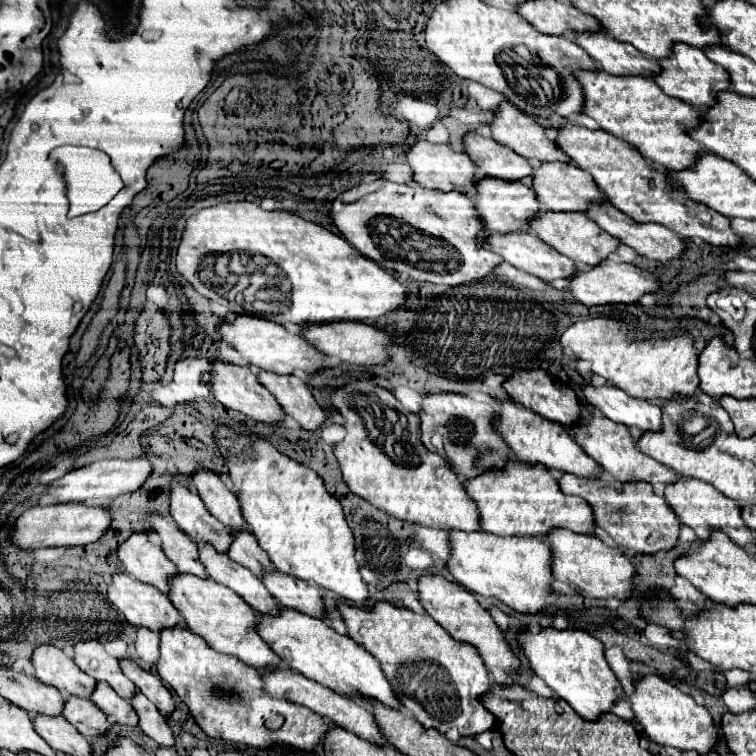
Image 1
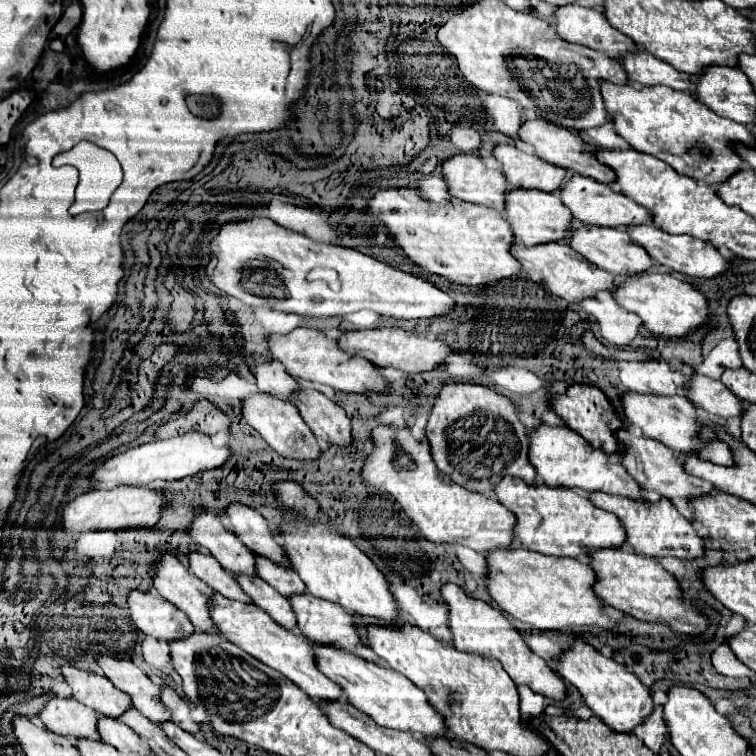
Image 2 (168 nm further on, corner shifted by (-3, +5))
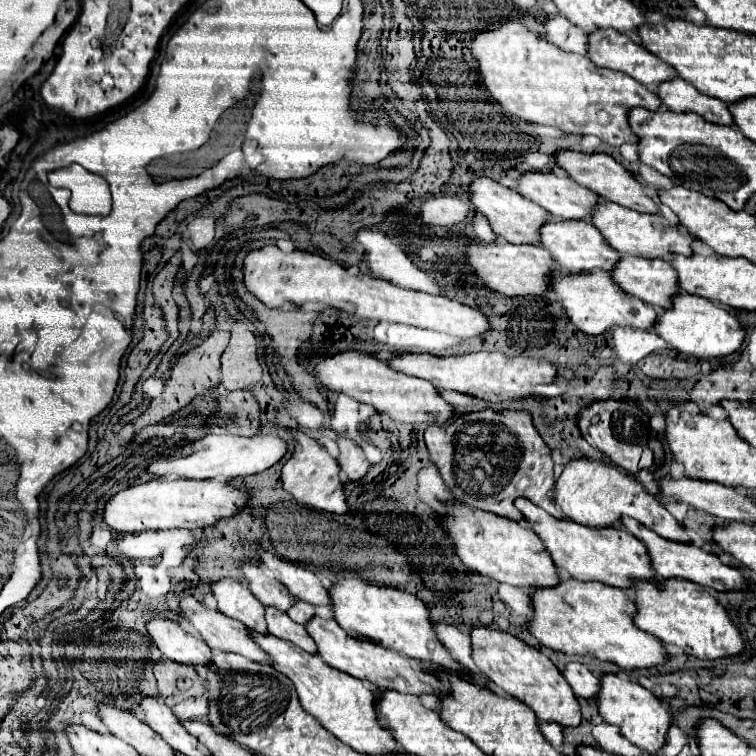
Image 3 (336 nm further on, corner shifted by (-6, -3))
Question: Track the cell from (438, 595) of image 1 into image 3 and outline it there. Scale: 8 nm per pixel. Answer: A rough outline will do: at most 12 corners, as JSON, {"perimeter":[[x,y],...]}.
{"perimeter":[[472,628],[472,660],[538,720],[580,724],[578,698],[546,654]]}

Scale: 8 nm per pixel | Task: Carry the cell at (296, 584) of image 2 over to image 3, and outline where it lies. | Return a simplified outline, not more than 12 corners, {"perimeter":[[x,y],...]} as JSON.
{"perimeter":[[296,598],[288,616],[298,624],[306,624],[314,616],[314,606]]}

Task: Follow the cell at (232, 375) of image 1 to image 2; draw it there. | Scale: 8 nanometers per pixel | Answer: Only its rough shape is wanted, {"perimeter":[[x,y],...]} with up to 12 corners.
{"perimeter":[[253,394],[243,418],[283,458],[321,448],[295,404]]}

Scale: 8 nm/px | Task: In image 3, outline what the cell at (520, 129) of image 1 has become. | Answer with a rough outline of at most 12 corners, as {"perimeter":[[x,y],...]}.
{"perimeter":[[558,150],[572,180],[608,202],[658,212],[658,206],[608,154]]}

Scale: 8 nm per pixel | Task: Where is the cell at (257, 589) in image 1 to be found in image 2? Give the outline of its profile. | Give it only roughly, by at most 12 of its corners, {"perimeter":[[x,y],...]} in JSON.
{"perimeter":[[237,576],[241,588],[287,630],[297,626],[291,602],[265,580]]}

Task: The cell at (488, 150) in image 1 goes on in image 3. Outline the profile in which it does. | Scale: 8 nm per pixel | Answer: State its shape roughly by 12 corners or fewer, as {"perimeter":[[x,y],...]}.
{"perimeter":[[524,172],[516,190],[552,218],[588,218],[598,194],[554,172]]}

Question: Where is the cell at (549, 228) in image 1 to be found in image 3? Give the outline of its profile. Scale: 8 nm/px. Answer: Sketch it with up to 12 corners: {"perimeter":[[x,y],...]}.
{"perimeter":[[620,254],[610,276],[628,294],[660,308],[678,292],[662,258]]}

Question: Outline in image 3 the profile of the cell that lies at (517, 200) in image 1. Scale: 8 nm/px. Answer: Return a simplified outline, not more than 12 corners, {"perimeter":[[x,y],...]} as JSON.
{"perimeter":[[590,220],[540,226],[566,272],[610,272],[618,260]]}

